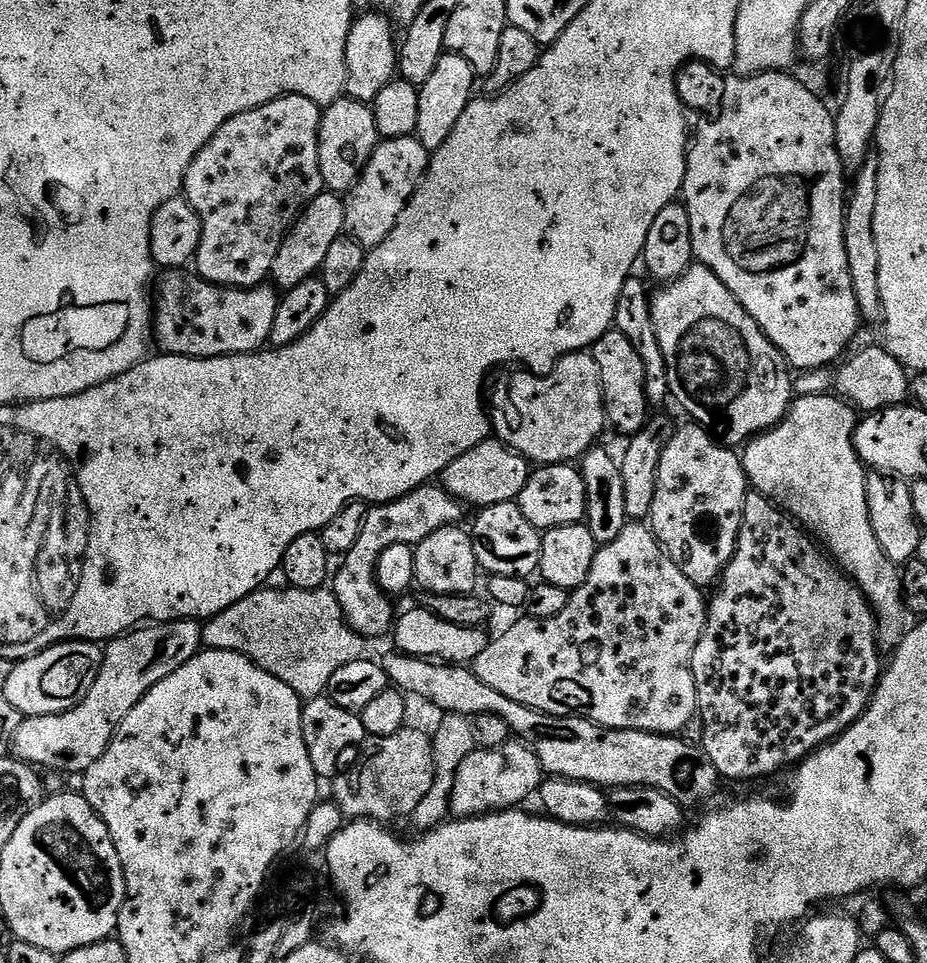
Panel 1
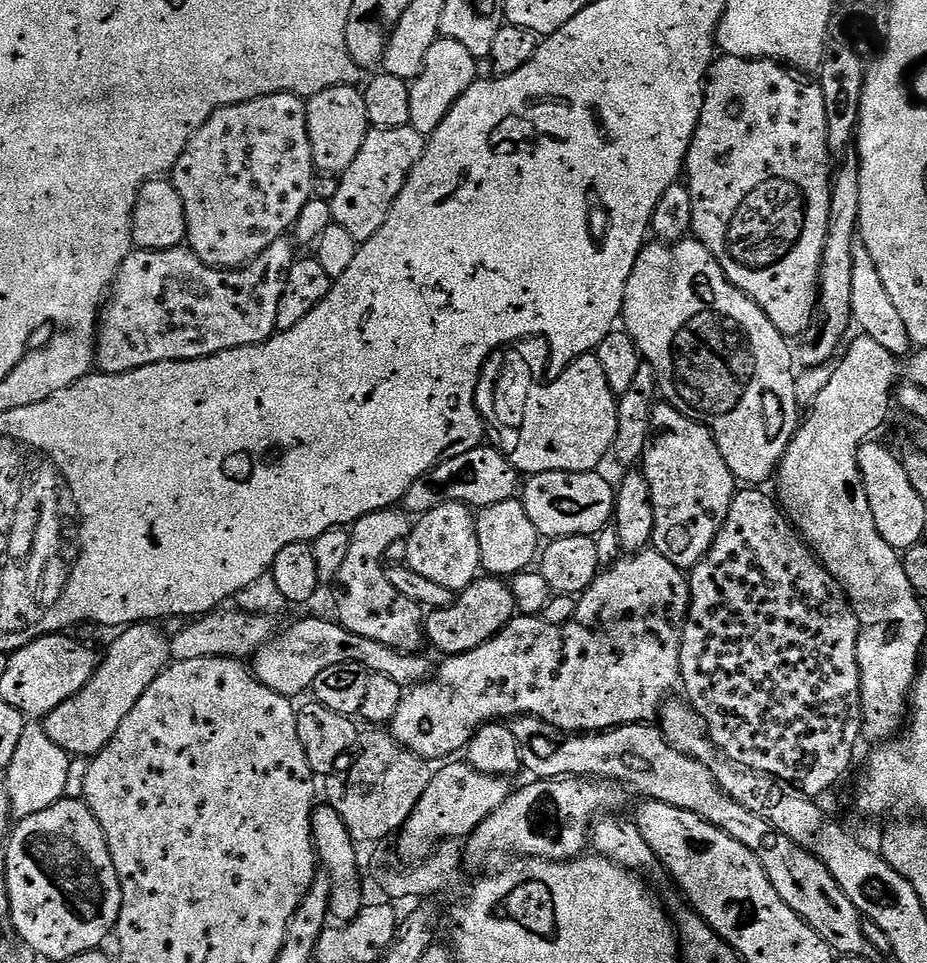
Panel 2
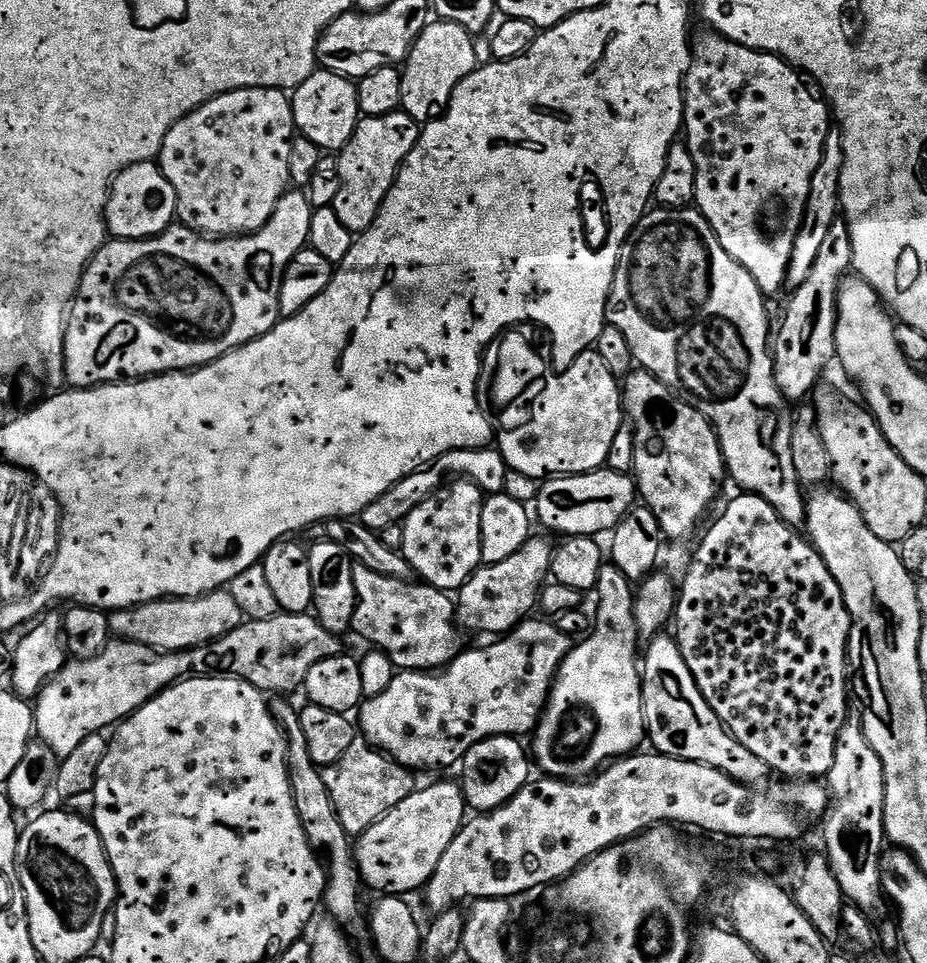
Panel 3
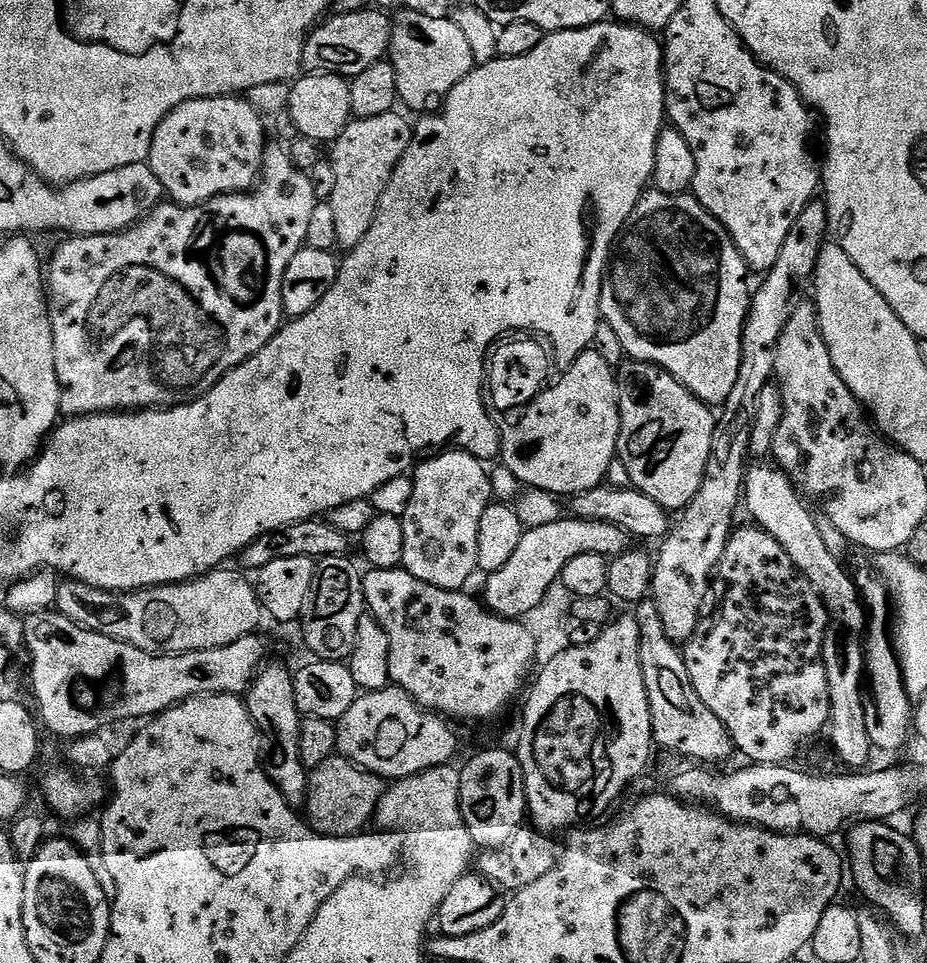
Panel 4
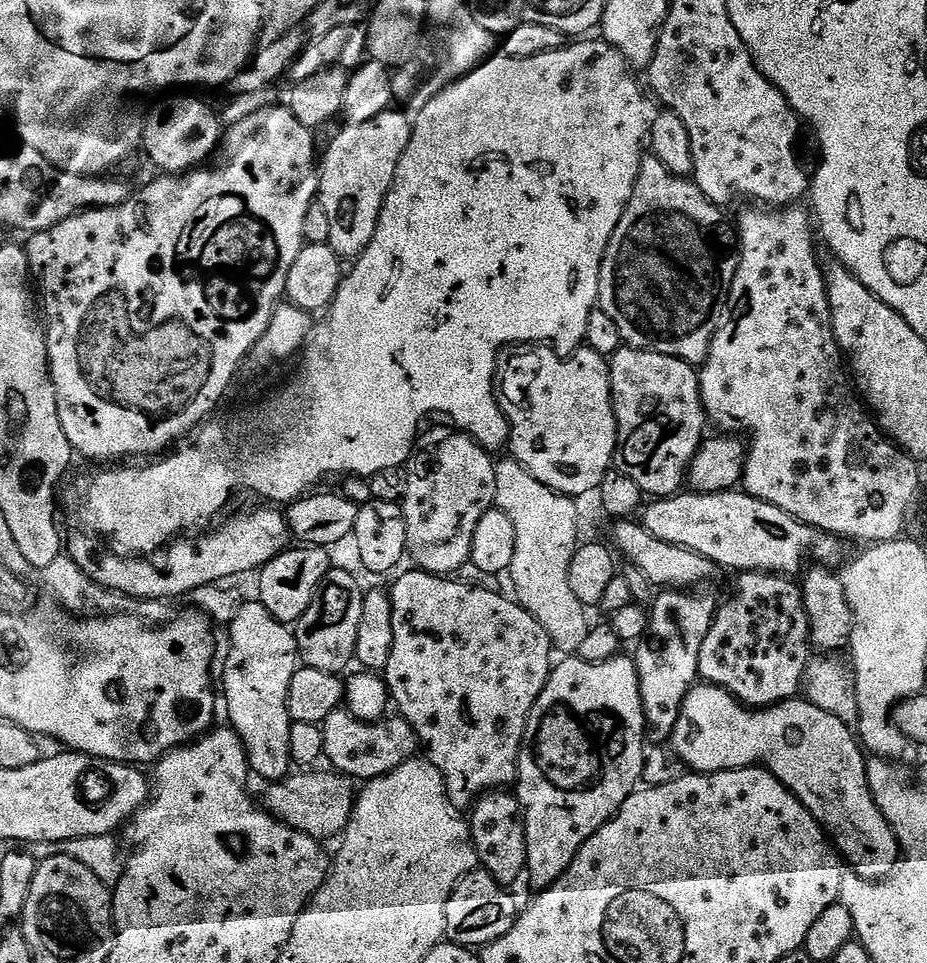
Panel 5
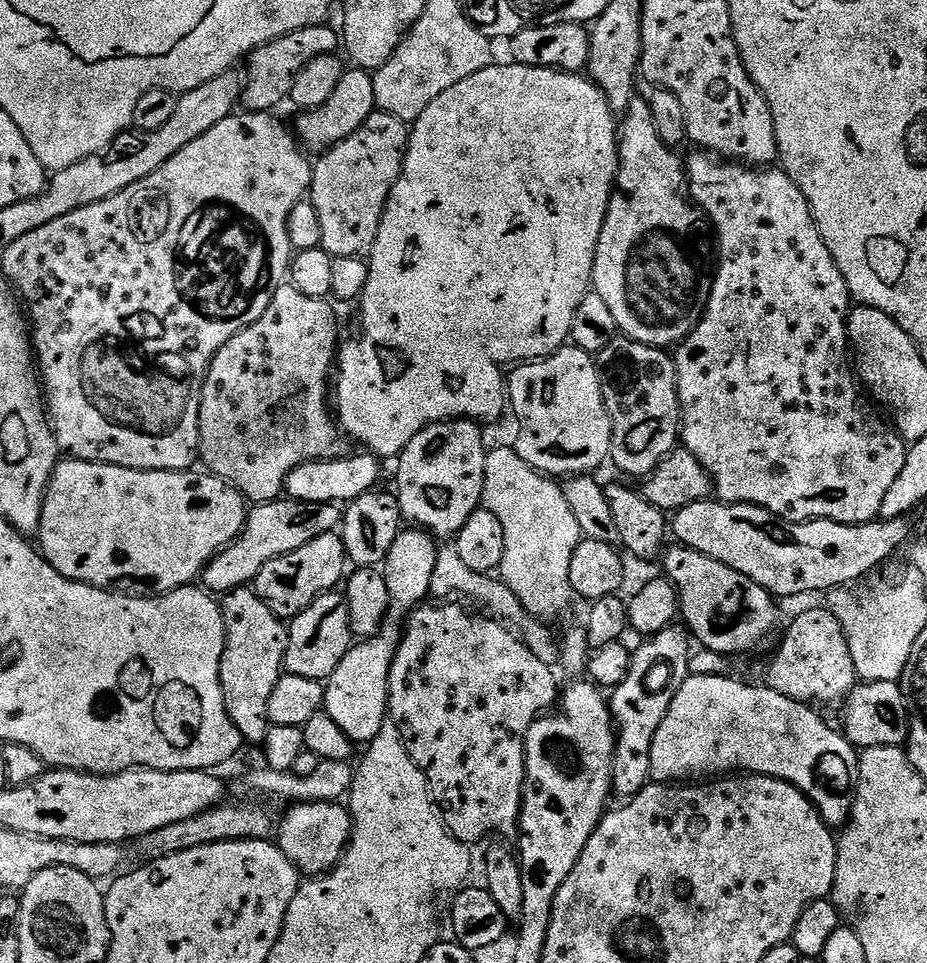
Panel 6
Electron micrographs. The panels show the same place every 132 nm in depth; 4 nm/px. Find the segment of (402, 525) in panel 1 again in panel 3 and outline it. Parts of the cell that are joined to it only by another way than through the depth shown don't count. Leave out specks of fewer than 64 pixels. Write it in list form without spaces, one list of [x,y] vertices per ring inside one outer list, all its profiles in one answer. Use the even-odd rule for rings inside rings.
[[[354,567],[356,609],[351,631],[386,653],[397,670],[440,670],[462,651],[456,604],[447,592],[423,582],[394,580],[369,568]]]

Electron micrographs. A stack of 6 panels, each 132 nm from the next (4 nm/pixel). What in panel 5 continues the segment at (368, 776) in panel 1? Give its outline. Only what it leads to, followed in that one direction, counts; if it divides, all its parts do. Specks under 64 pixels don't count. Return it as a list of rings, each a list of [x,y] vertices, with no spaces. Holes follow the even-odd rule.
[[[300,770],[297,776],[289,774],[282,780],[269,783],[262,804],[274,819],[289,824],[294,830],[321,842],[335,841],[352,817],[354,784],[349,777],[341,776],[335,770],[316,771],[320,770]]]

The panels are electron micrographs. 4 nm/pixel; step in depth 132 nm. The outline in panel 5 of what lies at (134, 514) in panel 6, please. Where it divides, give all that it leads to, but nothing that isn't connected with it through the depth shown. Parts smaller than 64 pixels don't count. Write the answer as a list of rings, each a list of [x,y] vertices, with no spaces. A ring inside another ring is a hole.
[[[260,506],[264,508],[252,508],[249,512],[240,512],[237,516],[232,516],[228,521],[225,522],[221,528],[213,527],[211,530],[213,532],[208,532],[205,536],[200,536],[197,540],[184,540],[185,538],[176,538],[171,541],[167,546],[160,549],[158,552],[149,552],[147,554],[141,554],[139,556],[130,556],[127,554],[117,554],[111,547],[106,546],[103,539],[97,538],[92,534],[83,534],[84,536],[72,536],[67,537],[66,540],[66,552],[67,555],[81,567],[82,571],[85,572],[94,582],[101,584],[102,587],[109,588],[112,591],[120,591],[124,595],[128,595],[136,600],[161,600],[165,602],[172,602],[172,599],[175,596],[184,596],[186,597],[189,594],[192,594],[200,587],[210,587],[212,585],[219,585],[221,582],[226,582],[222,580],[232,580],[235,576],[240,576],[243,572],[252,572],[255,573],[257,570],[265,568],[268,563],[270,563],[274,558],[278,558],[278,554],[288,551],[290,545],[293,543],[294,537],[292,534],[292,529],[288,527],[288,517],[283,511],[277,510],[272,506]]]

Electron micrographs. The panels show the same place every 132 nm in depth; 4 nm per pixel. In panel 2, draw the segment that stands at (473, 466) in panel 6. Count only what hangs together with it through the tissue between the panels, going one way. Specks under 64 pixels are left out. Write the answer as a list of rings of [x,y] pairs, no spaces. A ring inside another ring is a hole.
[[[443,504],[419,517],[412,525],[406,546],[406,563],[414,574],[438,582],[457,594],[469,588],[477,579],[480,567],[480,551],[476,537],[476,516],[467,504]]]

